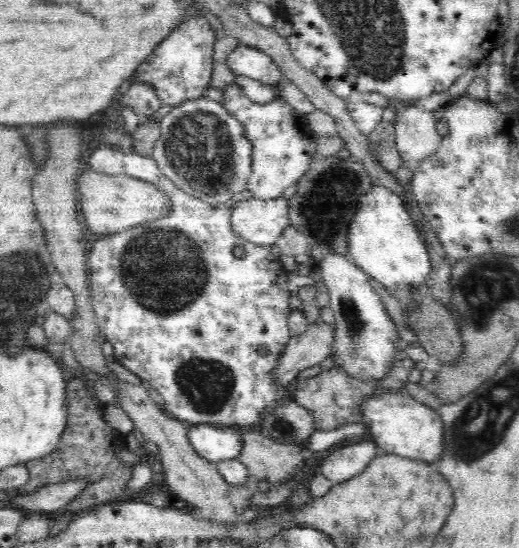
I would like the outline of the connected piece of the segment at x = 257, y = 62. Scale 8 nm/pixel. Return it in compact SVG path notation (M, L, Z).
M247 45L235 47L227 56L227 66L236 74L242 74L262 83L272 85L279 98L277 85L282 77L282 70L273 59L257 48Z

